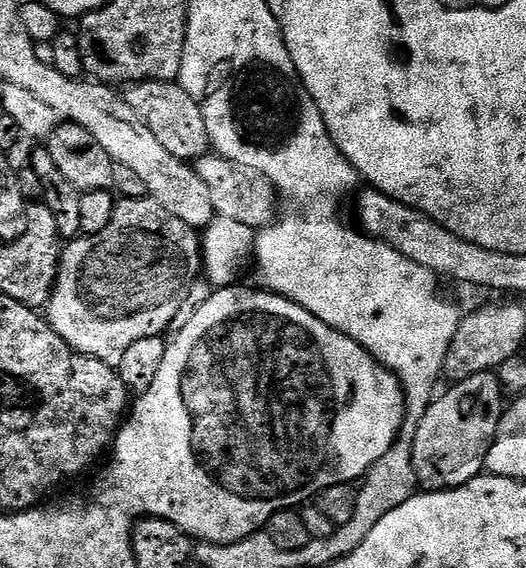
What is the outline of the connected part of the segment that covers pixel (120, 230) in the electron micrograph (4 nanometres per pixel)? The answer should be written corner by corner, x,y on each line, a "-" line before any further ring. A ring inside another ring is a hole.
130,197
127,199
117,200
116,210
112,216
110,227
106,227
106,231
98,231
98,235
77,236
75,239
69,240
68,245
58,257
56,266
56,282
52,284
52,296
48,299
46,306
46,320
52,326
54,332
59,335
68,345
69,349
74,353
80,354
82,357
91,357
94,361
100,361
103,365
119,366
122,355
126,355
126,347
130,347
133,343
138,343
138,339
146,339
147,337
159,337
165,331
164,328
175,319
180,313
180,308
184,305
184,292
188,289
188,281
192,281
202,269
202,241
199,236
188,226
183,225
177,217
172,217
159,205
151,199
141,199
139,197

